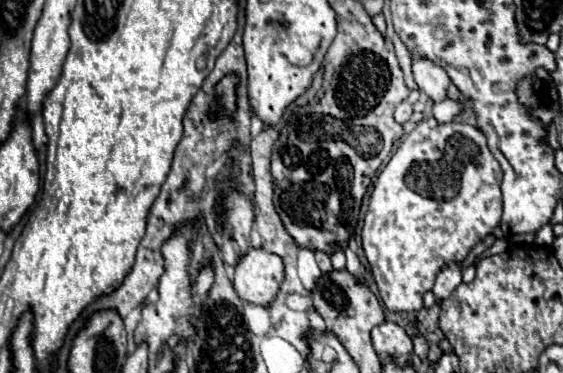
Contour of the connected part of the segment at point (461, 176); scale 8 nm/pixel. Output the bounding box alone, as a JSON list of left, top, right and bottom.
[362,117,504,313]

